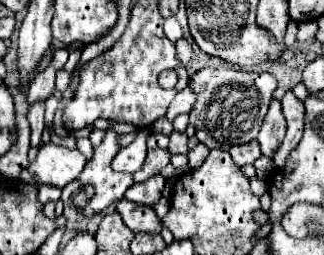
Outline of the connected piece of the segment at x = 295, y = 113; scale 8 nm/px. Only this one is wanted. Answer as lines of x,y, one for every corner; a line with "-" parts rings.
287,91
285,97
281,99
283,105
283,113
287,119
287,135
281,143
281,149
275,151
273,161
277,167
283,168
285,161
293,147
297,147
301,135
303,135
303,119
305,119
305,111
303,111
303,103
293,95
293,91

